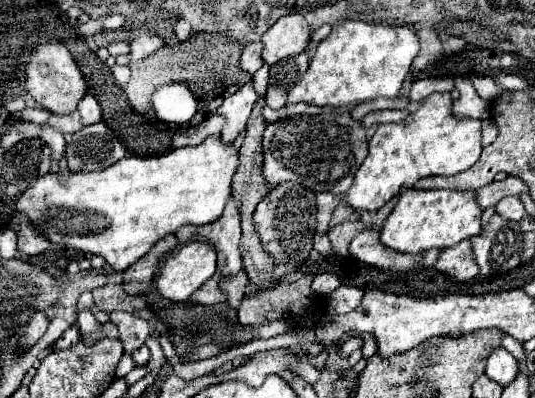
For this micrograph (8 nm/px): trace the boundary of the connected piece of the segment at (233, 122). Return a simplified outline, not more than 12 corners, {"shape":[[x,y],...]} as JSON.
{"shape":[[253,82],[227,96],[217,114],[225,116],[223,144],[245,132],[257,102]]}

